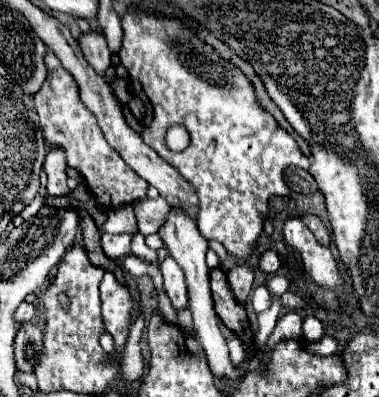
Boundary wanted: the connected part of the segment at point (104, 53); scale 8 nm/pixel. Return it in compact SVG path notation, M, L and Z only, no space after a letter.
M87 32L79 36L79 48L85 56L85 60L99 72L103 74L111 66L111 52L107 48L107 40L99 32Z

